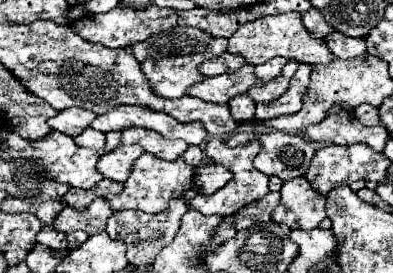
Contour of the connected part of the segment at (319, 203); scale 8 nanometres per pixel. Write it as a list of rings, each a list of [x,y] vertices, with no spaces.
[[[294,177],[282,183],[282,201],[272,213],[272,221],[284,223],[290,229],[310,231],[326,217],[326,197],[310,187],[306,177]]]

